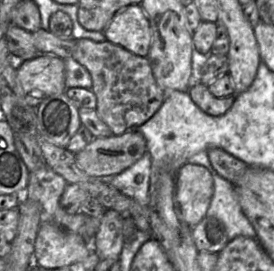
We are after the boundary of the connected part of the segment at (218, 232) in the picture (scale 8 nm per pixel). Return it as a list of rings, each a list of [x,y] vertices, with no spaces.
[[[205,216],[192,227],[192,237],[199,252],[218,254],[228,243],[223,223],[209,216]]]

